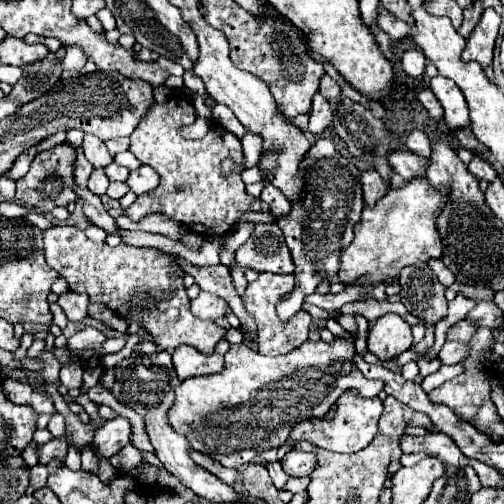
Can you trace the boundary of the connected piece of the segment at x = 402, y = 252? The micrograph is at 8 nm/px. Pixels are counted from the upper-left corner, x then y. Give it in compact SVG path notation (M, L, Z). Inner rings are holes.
M413 178L399 188L391 188L375 206L365 206L361 222L355 226L355 238L341 256L339 282L353 284L363 274L369 274L371 280L365 286L371 286L387 276L399 276L407 264L439 258L443 244L435 224L447 200L449 196L441 194L427 178Z

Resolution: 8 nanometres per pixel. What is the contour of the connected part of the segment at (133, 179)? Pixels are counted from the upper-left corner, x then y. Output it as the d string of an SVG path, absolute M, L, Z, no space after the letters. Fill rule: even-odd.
M143 164L137 170L131 170L131 174L127 178L127 184L135 194L145 194L159 184L159 176L151 166Z

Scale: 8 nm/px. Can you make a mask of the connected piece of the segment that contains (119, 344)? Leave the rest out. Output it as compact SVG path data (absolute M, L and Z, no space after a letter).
M125 333L121 338L109 338L101 348L99 348L99 352L103 352L103 354L111 354L111 352L119 352L125 344L127 344L127 340L129 340L129 334Z

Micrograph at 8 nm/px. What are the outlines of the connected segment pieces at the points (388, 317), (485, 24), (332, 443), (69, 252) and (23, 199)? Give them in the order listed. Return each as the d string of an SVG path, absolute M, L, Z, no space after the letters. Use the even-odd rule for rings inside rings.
M383 314L369 324L367 350L381 360L395 358L411 348L411 326L399 314Z
M485 8L483 14L481 14L479 24L471 32L471 36L467 38L467 46L461 54L461 58L465 62L467 60L479 62L489 80L493 80L491 60L493 60L493 46L495 46L499 26L501 26L501 16L497 14L497 10L495 8Z
M357 390L345 392L339 402L337 402L337 412L335 418L317 418L317 420L303 420L303 424L297 424L291 432L293 444L299 440L309 440L319 448L327 448L333 452L359 452L363 446L367 446L375 432L377 432L377 420L381 416L383 402L373 396L373 398L363 398Z
M51 226L43 232L43 240L47 264L69 282L73 292L85 292L91 302L103 302L115 308L129 322L141 322L141 326L153 334L161 350L187 344L203 354L213 354L217 342L225 338L225 328L193 316L183 286L183 270L159 250L129 244L119 244L117 248L105 242L97 244L77 226Z
M67 142L57 144L57 146L53 146L51 150L39 152L39 154L33 158L33 162L31 162L29 172L27 172L23 178L17 180L17 196L15 196L15 198L17 198L23 206L27 206L27 208L31 208L31 210L33 210L33 206L35 206L35 208L37 208L39 212L43 212L43 214L51 212L55 206L67 206L69 202L77 202L79 196L77 196L75 190L73 190L73 186L75 186L73 166L75 166L77 152L79 152L79 150L77 150L75 146L71 146L71 144L67 144Z

